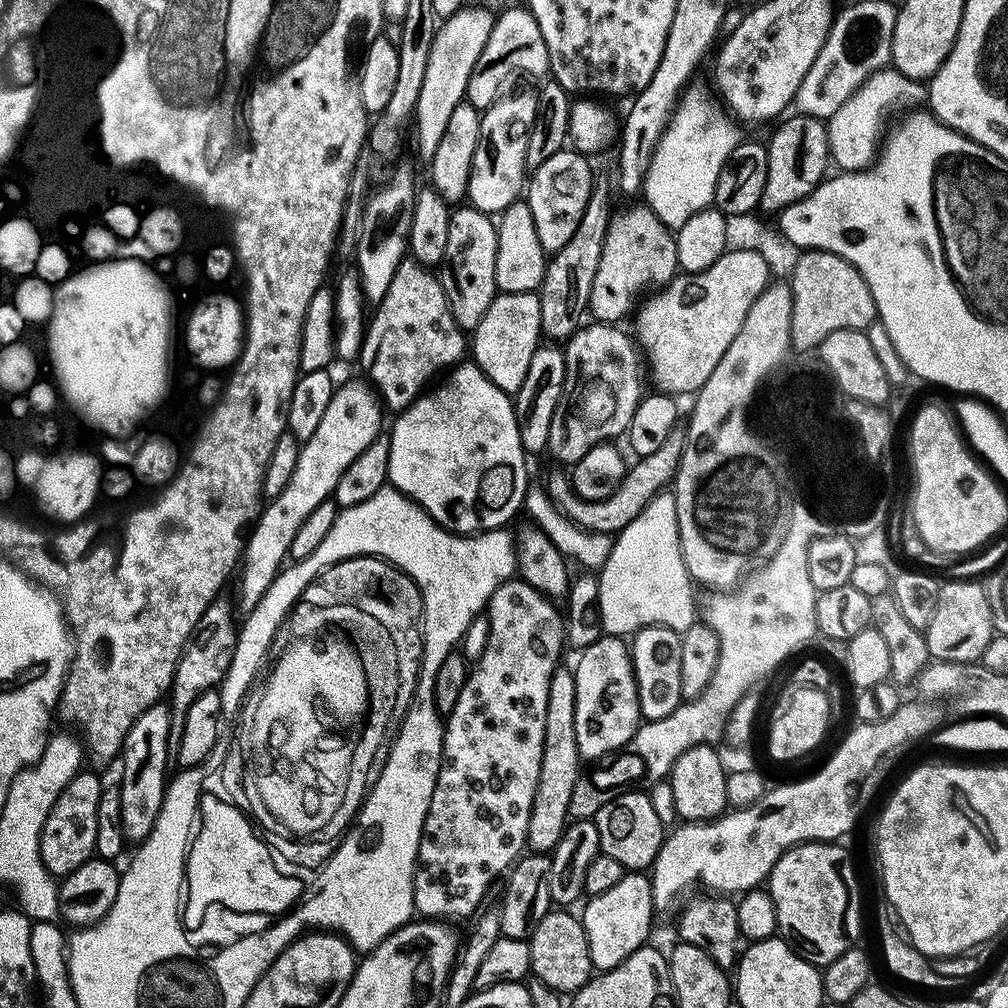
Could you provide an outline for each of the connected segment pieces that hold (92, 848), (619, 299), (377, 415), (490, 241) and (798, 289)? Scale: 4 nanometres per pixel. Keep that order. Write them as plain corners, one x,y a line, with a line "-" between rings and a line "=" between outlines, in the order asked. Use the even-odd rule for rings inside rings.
89,770
80,775
62,790
62,798
54,802
54,810
50,810
50,818
46,818
46,826
42,834
43,864
49,873
58,880
65,880
76,873
86,861
97,855
96,843
99,840
99,806
103,801
106,789
105,782
99,780
=
641,206
628,208
625,212
617,211
612,217
612,223
608,225
602,262
594,278
591,315
596,315
593,317
601,324
619,325
619,320
626,319
628,315
629,319
637,311
638,301
645,293
652,289
665,288
676,279
680,271
673,229
667,228
652,208
=
361,380
341,383
337,387
330,402
330,410
326,410
324,427
314,433
314,438
303,441
298,470
294,470
290,486
286,486
284,493
263,509
262,515
251,529
252,537
249,540
247,537
246,547
242,552
242,567
238,572
240,604
245,608
245,613
250,614
256,609
266,590
270,590
270,586
280,576
294,546
294,538
298,538
298,530
302,530
306,518
310,518
310,514
314,514
318,506
329,503
335,497
342,474
346,474
346,470
354,466
354,461
370,447
372,440
382,435
383,428
380,427
384,424
384,416
386,417
382,401
375,387
-
360,432
368,434
359,440
=
471,206
457,207
451,215
449,241
438,275
444,284
456,324
464,329
465,333
472,334
482,322
482,318
486,318
486,310
490,310
498,295
496,275
500,229
489,213
480,212
=
808,250
796,264
790,283
794,298
792,346
800,354
812,354
835,332
859,332
877,323
870,307
870,286
853,264
847,264
832,252

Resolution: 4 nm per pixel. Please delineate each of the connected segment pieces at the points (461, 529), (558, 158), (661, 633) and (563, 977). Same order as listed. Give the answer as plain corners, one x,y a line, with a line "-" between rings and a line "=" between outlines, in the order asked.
475,362
461,363
448,378
437,392
429,391
395,417
396,425
390,429
392,445
388,484
413,500
435,524
457,536
507,529
508,523
522,512
530,491
530,460
519,434
513,397
494,386
=
565,150
554,154
546,166
535,169
531,173
526,184
526,202
530,206
530,214
534,214
534,230
538,230
538,242
542,250
549,254
561,252
566,246
570,246
570,238
578,234
578,226
582,226
582,218
590,206
592,189
597,187
598,180
592,177
592,164
587,155
575,150
=
643,628
630,640
630,659
636,671
636,685
640,699
640,714
645,721
661,720
680,712
682,694
682,642
681,633
669,628
=
568,910
549,912
546,918
542,918
538,930
534,930
530,941
532,976
540,979
552,994
575,994
582,991
594,978
590,942
583,919
579,915
571,916
572,914

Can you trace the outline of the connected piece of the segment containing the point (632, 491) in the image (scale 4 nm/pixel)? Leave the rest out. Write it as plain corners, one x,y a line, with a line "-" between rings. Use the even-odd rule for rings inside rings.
677,426
670,438
666,438
666,446
661,446
658,454
650,454
649,456
637,459
635,463
629,467
627,476
620,482
620,489
608,500
599,502
594,500
583,500
576,493
576,489
572,487
572,481
567,475
564,476
560,472
556,472
549,478
546,483
546,491
553,504
568,517
573,520
576,525
585,532
593,534
619,534
626,530
626,526
630,526
630,522
634,522
634,518
638,518
642,514
642,510
646,510
646,506
650,506
650,502
661,492
665,491
675,481
680,463
682,462
682,454
686,446
686,432
683,427

